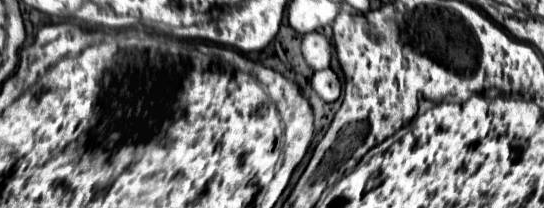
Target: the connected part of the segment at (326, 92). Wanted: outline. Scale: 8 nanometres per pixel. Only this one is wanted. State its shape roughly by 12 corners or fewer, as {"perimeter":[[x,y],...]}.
{"perimeter":[[332,69],[316,71],[314,91],[332,103],[340,97],[340,79]]}

